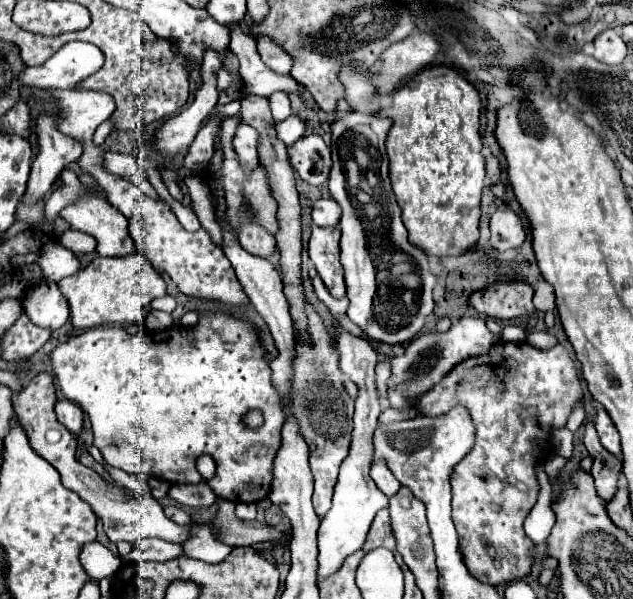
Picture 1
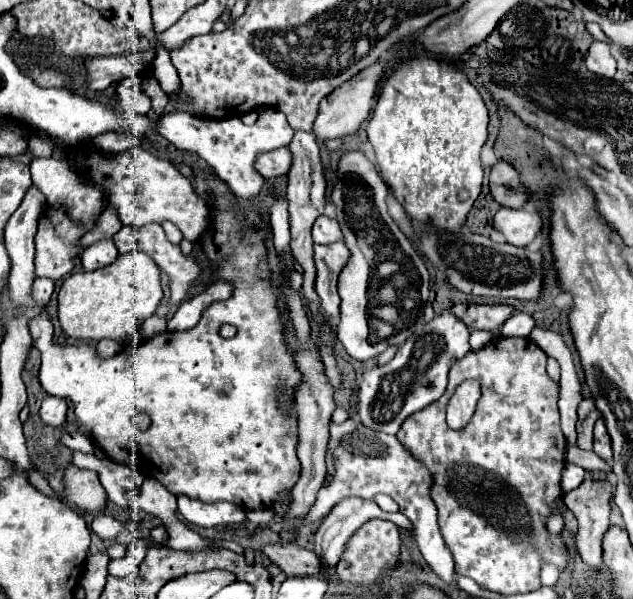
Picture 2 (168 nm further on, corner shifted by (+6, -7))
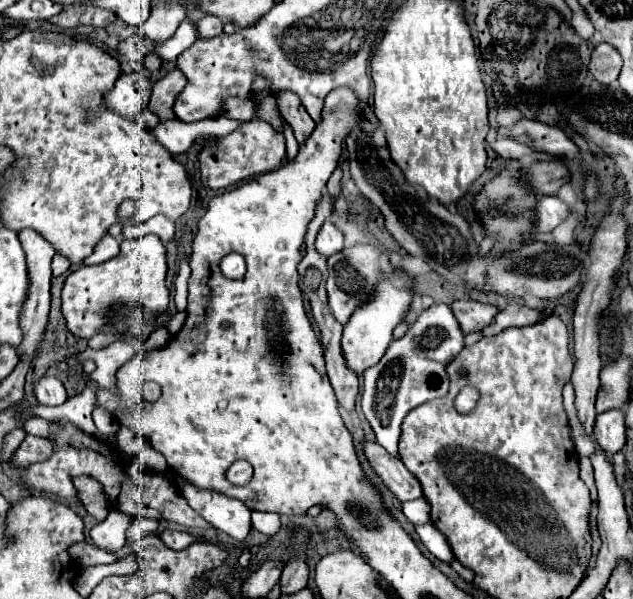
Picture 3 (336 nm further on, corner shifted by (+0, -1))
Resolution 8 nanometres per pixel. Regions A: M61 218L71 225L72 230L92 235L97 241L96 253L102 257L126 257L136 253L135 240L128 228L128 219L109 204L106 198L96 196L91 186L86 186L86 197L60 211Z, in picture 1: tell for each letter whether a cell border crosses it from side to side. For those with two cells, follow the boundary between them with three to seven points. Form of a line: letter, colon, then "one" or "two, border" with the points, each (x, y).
A: one

